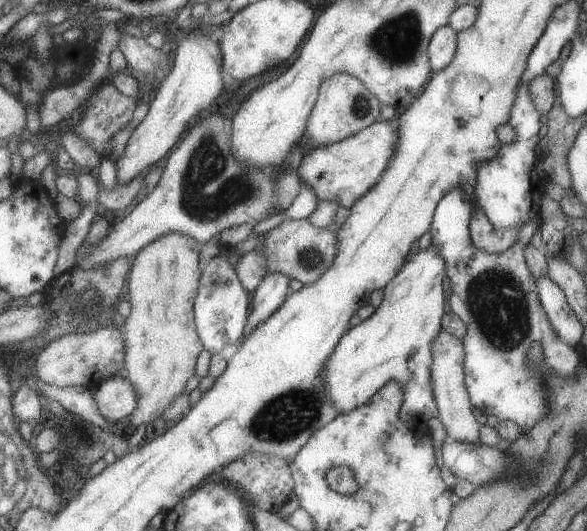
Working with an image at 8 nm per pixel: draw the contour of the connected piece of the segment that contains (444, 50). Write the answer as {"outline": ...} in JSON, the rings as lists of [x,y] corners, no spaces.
{"outline":[[[452,27],[439,28],[429,44],[429,63],[433,73],[446,68],[457,51],[457,32]]]}

